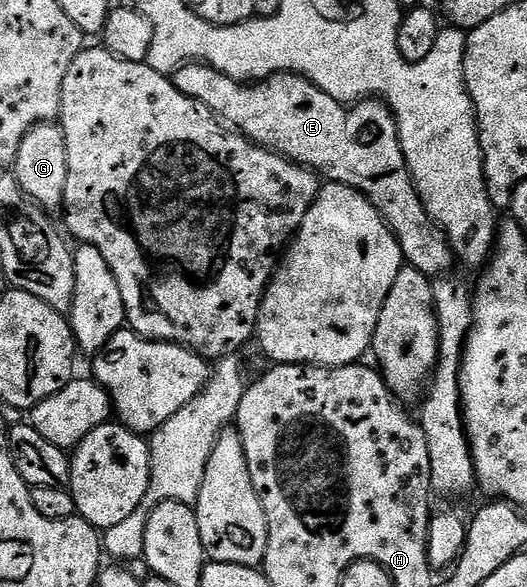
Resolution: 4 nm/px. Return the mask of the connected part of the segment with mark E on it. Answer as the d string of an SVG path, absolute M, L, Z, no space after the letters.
M185 62L176 71L174 81L182 93L206 104L206 108L214 111L221 122L243 134L257 146L264 146L283 158L305 166L307 170L315 170L321 179L328 182L341 182L343 186L349 186L363 194L366 200L370 200L372 207L380 213L382 220L398 240L407 265L413 266L418 272L431 279L447 275L451 271L448 269L451 268L452 262L454 263L452 245L448 243L443 230L432 221L432 217L422 204L420 193L412 183L412 173L408 170L406 156L402 152L396 117L383 102L361 100L355 104L345 105L334 100L334 96L322 92L307 78L291 72L274 74L271 78L248 85L218 72L212 66L205 66L203 62Z

